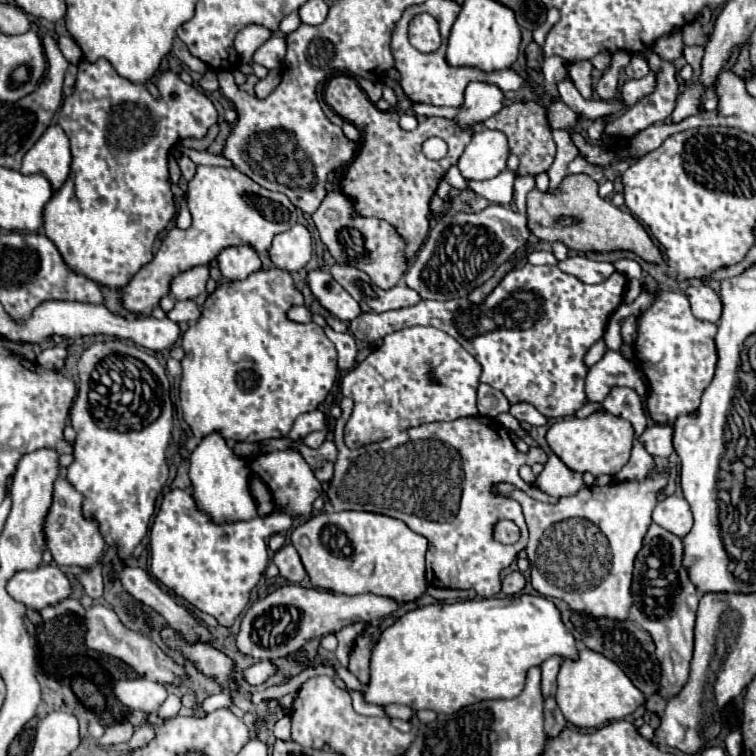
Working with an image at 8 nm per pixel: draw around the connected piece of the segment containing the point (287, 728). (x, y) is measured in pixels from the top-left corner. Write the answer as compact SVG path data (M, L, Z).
M284 715L275 723L273 733L278 740L291 739L291 718L289 715Z

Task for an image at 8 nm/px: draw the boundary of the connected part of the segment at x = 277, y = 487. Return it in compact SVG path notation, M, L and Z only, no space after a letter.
M284 450L284 452L270 452L270 454L260 454L250 462L250 468L254 474L258 474L270 488L276 506L290 514L290 516L304 516L312 512L312 502L320 496L322 486L316 480L314 472L306 464L306 460L294 452L294 450Z

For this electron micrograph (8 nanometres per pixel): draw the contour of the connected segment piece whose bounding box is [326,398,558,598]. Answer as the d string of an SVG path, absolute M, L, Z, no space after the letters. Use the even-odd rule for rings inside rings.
M350 398L340 400L342 416L334 426L338 460L326 492L334 510L366 510L402 520L410 530L428 540L426 568L432 570L442 588L472 588L482 598L496 596L500 592L502 568L508 568L516 554L526 548L528 528L520 504L504 494L496 494L492 488L506 482L536 500L558 502L558 498L554 500L534 484L526 484L518 474L522 464L548 460L544 450L530 448L528 456L518 452L508 430L502 428L498 420L486 416L430 422L398 432L398 436L382 440L380 444L350 450L342 434L352 406L354 402ZM498 520L514 520L520 526L522 536L516 544L504 546L494 540Z

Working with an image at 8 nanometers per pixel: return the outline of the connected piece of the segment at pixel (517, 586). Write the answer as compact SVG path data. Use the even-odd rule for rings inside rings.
M510 572L510 574L506 574L506 578L502 580L502 592L504 594L520 594L522 592L522 588L524 588L524 584L526 584L526 580L524 580L524 576L522 576L522 572Z

